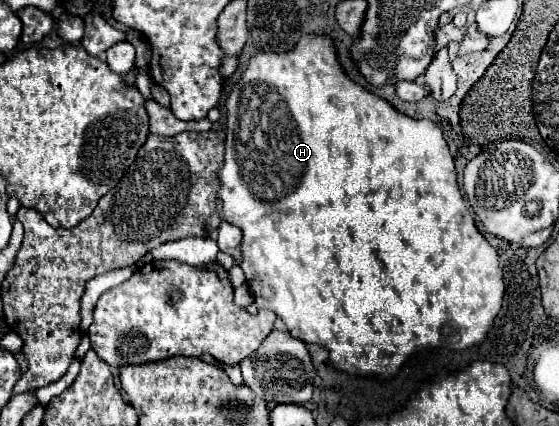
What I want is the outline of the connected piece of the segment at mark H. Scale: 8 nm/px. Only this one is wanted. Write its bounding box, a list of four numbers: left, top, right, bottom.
[218,36,504,382]

